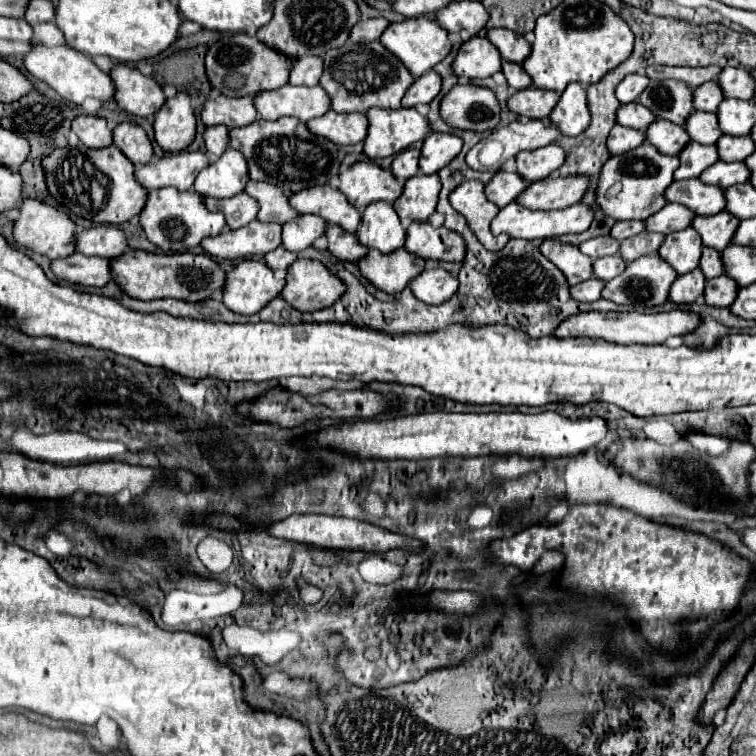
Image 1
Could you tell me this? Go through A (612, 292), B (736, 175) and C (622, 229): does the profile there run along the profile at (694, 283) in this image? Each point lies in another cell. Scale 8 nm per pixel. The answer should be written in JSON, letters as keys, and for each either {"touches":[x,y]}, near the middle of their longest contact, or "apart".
{"A":{"touches":[671,286]},"B":"apart","C":"apart"}

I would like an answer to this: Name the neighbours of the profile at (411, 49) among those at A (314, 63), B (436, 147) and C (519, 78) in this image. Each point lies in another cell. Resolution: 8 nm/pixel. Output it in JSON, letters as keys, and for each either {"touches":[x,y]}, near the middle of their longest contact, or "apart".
{"A":"apart","B":"apart","C":"apart"}

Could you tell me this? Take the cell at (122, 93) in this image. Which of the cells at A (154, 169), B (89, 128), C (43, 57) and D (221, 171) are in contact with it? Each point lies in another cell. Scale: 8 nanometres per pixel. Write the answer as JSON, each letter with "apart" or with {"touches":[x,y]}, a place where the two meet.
{"A":"apart","B":"apart","C":{"touches":[113,85]},"D":"apart"}

